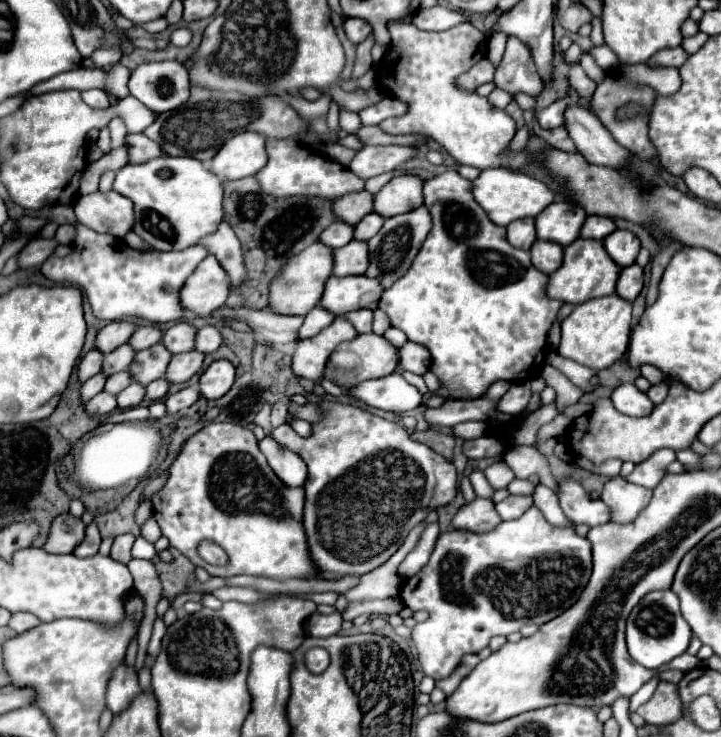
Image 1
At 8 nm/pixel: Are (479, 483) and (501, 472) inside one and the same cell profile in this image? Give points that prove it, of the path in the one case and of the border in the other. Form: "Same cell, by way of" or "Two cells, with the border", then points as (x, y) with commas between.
Two cells, with the border (485, 472), (485, 476), (488, 480), (488, 483), (492, 486), (492, 489), (495, 490)

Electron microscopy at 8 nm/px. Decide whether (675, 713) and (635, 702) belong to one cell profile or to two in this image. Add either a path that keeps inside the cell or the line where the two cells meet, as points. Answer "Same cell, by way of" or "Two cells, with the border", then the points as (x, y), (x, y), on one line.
Two cells, with the border (637, 712), (640, 705), (643, 705), (652, 698), (659, 680)

